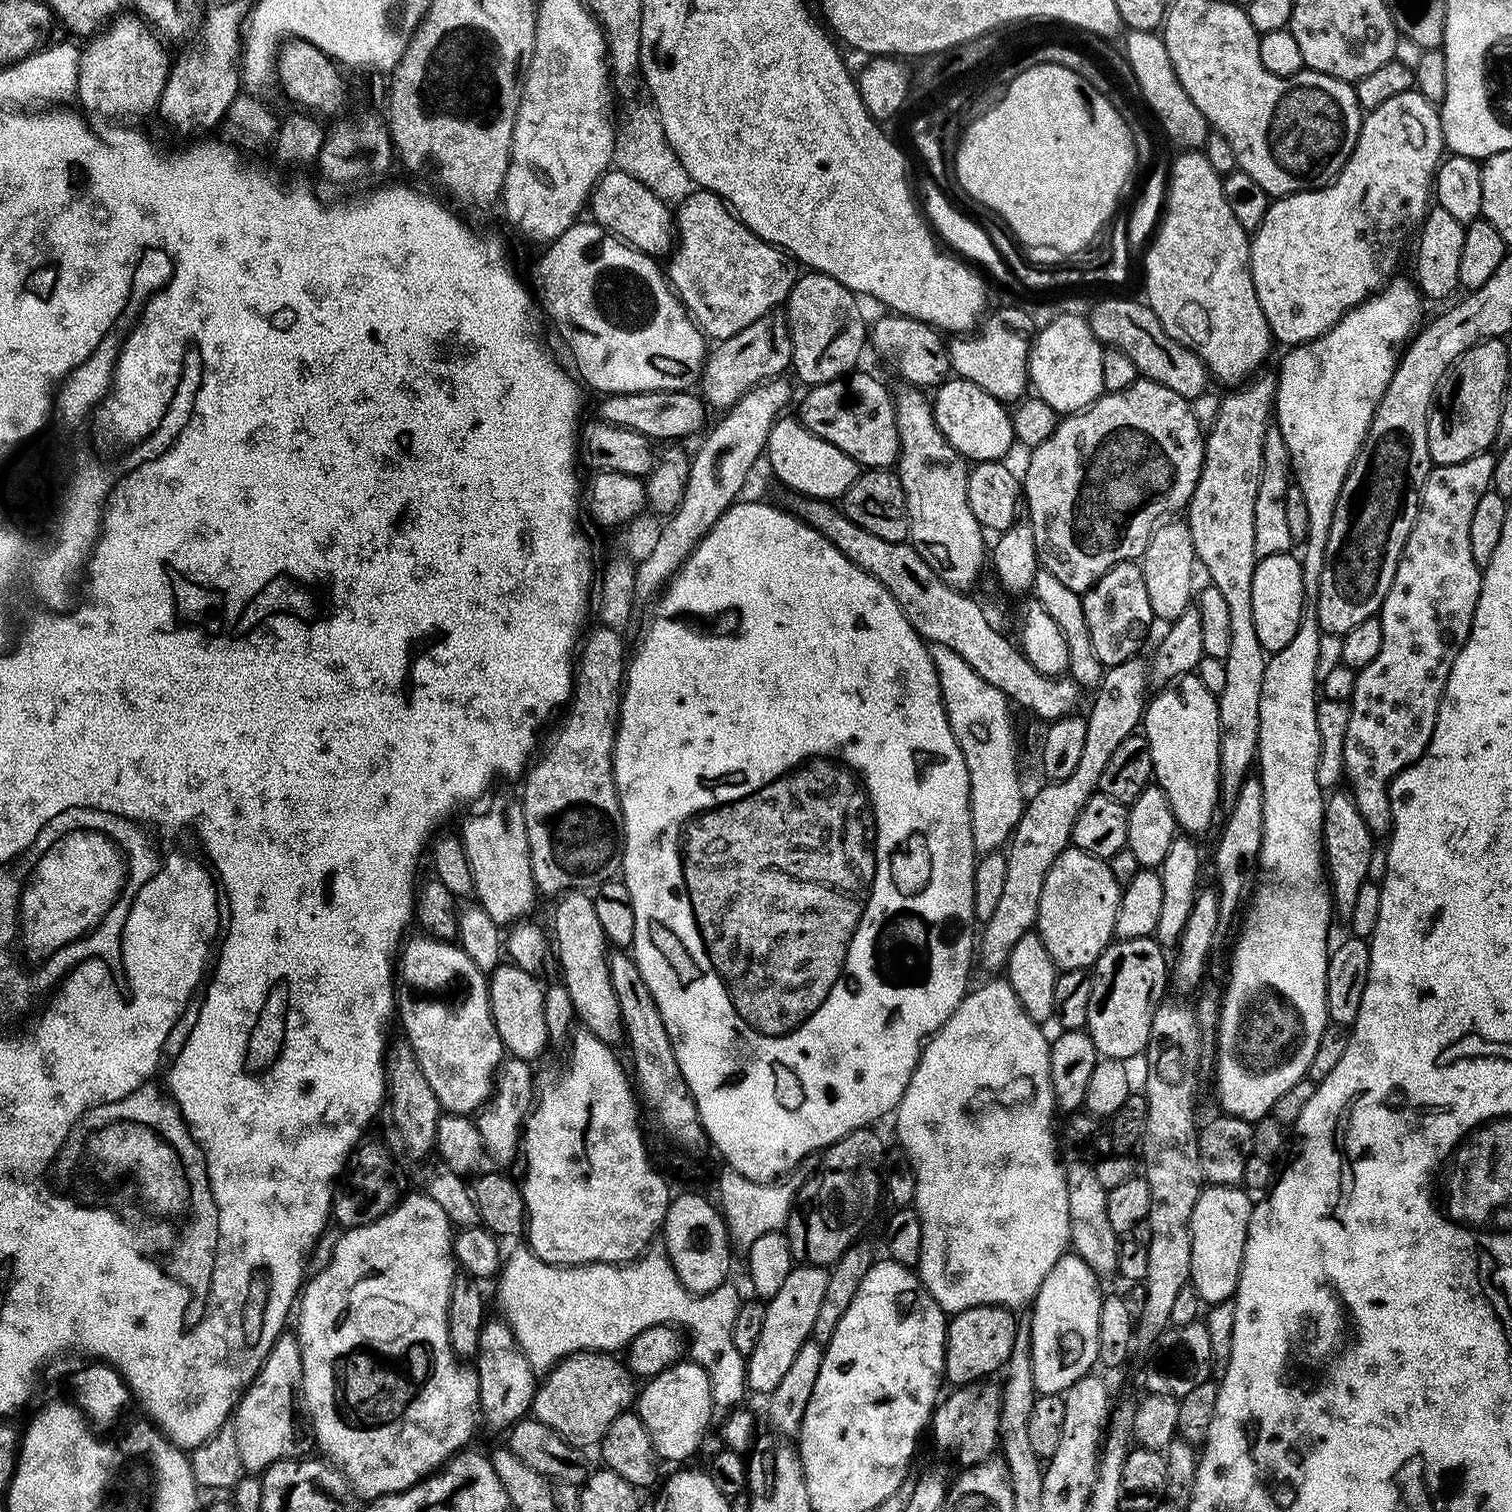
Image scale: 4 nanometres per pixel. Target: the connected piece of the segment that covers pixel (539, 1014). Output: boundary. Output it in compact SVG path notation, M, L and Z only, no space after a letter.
M501 962L487 977L488 998L492 1003L492 1021L496 1024L500 1041L513 1057L529 1062L535 1061L535 1056L543 1054L550 1035L544 1013L545 989L534 976L531 971L516 964Z

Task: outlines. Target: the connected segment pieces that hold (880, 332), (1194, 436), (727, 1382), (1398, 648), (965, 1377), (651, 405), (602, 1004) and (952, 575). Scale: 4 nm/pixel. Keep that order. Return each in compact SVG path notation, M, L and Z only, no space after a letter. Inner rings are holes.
M887 314L876 325L870 328L870 348L888 364L893 364L906 379L909 385L920 390L935 390L949 379L948 344L941 333L932 325L915 320L909 316Z
M1138 378L1129 388L1123 388L1122 390L1118 390L1117 392L1109 392L1107 394L1101 395L1100 399L1096 401L1095 404L1088 405L1087 408L1075 413L1068 414L1063 417L1059 421L1059 424L1056 425L1056 429L1053 430L1053 433L1050 434L1048 438L1041 445L1038 445L1036 448L1031 449L1030 455L1032 457L1028 460L1028 469L1025 470L1024 476L1022 472L1022 496L1026 501L1026 508L1028 504L1028 513L1026 513L1026 519L1029 524L1031 524L1032 529L1034 530L1034 542L1036 543L1036 555L1038 557L1039 563L1042 565L1043 571L1049 572L1050 574L1054 574L1054 578L1058 578L1058 582L1062 582L1066 586L1070 586L1070 590L1074 590L1078 593L1085 593L1089 588L1092 587L1096 581L1102 578L1102 574L1106 574L1111 570L1115 564L1121 564L1122 562L1126 562L1127 560L1136 562L1141 559L1144 555L1144 551L1146 550L1146 546L1148 545L1148 540L1152 537L1153 532L1156 531L1158 525L1165 519L1164 516L1167 512L1176 512L1179 510L1187 509L1188 503L1190 502L1190 498L1194 494L1194 490L1198 486L1198 478L1200 477L1200 471L1202 470L1202 466L1204 465L1204 442L1206 439L1205 433L1200 432L1200 424L1196 421L1196 416L1192 413L1193 405L1189 403L1189 401L1185 400L1183 396L1179 396L1177 392L1174 390L1170 390L1166 387L1165 384L1159 384L1157 380L1146 380L1143 378ZM1056 460L1061 460L1064 463L1064 472L1060 472L1056 476Z
M521 1246L511 1254L509 1260L507 1257L498 1278L498 1300L504 1312L502 1314L505 1323L516 1335L524 1357L537 1374L547 1373L573 1352L623 1349L640 1331L648 1327L669 1324L684 1330L689 1328L692 1334L691 1347L692 1344L696 1347L691 1359L700 1364L710 1378L713 1405L717 1409L734 1409L743 1401L740 1399L743 1398L744 1392L749 1391L746 1357L738 1354L732 1337L734 1318L738 1318L742 1296L735 1292L736 1288L732 1282L720 1284L712 1292L693 1294L681 1283L665 1249L656 1247L645 1252L639 1260L622 1265L557 1266L542 1262L534 1256L530 1248Z
M1491 451L1479 452L1474 454L1474 458L1466 458L1466 462L1438 464L1428 471L1420 491L1416 521L1406 538L1394 582L1378 613L1382 626L1382 650L1378 650L1378 658L1374 658L1370 666L1356 673L1356 685L1350 701L1350 726L1346 726L1344 775L1351 798L1373 834L1387 833L1392 827L1388 785L1392 783L1393 776L1415 764L1427 750L1450 670L1472 629L1482 568L1470 554L1470 521L1482 494L1492 487L1495 461Z
M987 1304L957 1312L947 1321L948 1340L944 1343L944 1375L952 1386L972 1386L991 1372L998 1373L1010 1358L1016 1340L1017 1317L998 1304Z
M681 390L679 392L622 392L608 394L596 408L595 415L605 424L617 424L629 428L648 437L653 442L676 442L679 436L692 436L695 432L703 433L704 410L706 404L695 391Z
M573 889L569 892L563 893L557 900L559 900L555 910L554 910L554 918L552 920L552 924L554 926L554 938L552 934L552 940L554 943L554 940L556 942L556 952L558 954L558 960L562 966L562 976L564 979L562 979L562 984L565 986L567 992L571 996L573 1008L575 1010L575 1015L577 1016L577 1019L583 1024L581 1024L587 1031L590 1031L594 1033L596 1037L598 1037L599 1040L603 1041L604 1043L610 1044L613 1043L613 1039L620 1035L620 1037L623 1035L623 1020L621 1018L621 1012L620 1012L620 1003L617 1001L616 992L613 989L613 984L610 982L610 976L609 976L609 968L608 968L608 960L607 960L607 949L606 949L606 941L604 939L604 931L602 930L602 926L600 921L598 920L597 912L596 912L596 906L595 901L591 898L591 895L588 896L583 889Z
M908 390L912 392L896 392L894 396L894 403L896 405L896 426L898 428L898 438L900 439L900 458L898 461L898 475L902 482L902 490L906 498L906 510L908 511L908 535L910 543L913 548L918 550L918 554L930 566L930 570L934 570L934 574L938 574L938 578L942 578L951 588L958 588L961 590L968 590L968 587L976 580L976 575L979 574L983 568L986 568L986 544L984 548L984 536L986 537L985 529L981 528L978 518L974 518L974 510L970 510L968 505L968 470L969 465L966 463L964 457L959 456L953 448L948 444L948 440L942 434L942 430L938 430L938 426L932 417L932 405L929 397L920 390Z

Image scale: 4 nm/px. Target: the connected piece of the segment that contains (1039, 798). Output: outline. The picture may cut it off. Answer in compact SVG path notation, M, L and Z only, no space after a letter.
M1140 659L1118 662L1118 666L1105 671L1099 688L1095 689L1092 709L1086 712L1086 746L1082 749L1082 758L1074 774L1065 780L1045 783L1045 788L1038 789L1033 796L1031 793L1024 805L1024 813L1012 832L1010 847L1006 852L1008 869L1002 896L992 919L982 926L984 933L978 936L978 964L992 972L988 974L999 973L1007 964L1018 940L1033 931L1044 876L1065 848L1069 847L1074 822L1082 806L1097 795L1106 762L1110 762L1114 750L1118 750L1118 746L1122 746L1122 742L1126 742L1126 738L1141 727L1150 689L1150 664L1147 659Z

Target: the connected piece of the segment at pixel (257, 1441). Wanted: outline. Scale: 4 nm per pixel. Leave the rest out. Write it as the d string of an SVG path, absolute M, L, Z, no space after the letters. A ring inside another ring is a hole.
M282 1334L234 1409L234 1427L241 1466L248 1474L263 1474L280 1460L300 1460L314 1448L314 1436L306 1423L302 1399L302 1350L295 1335Z

